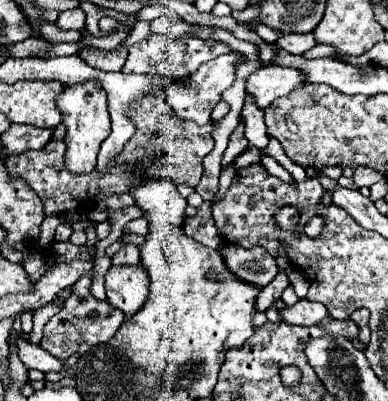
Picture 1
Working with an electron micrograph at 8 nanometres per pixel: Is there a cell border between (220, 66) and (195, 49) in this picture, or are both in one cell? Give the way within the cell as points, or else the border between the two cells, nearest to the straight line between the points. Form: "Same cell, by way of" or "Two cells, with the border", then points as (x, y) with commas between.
Two cells, with the border (177, 81), (188, 79), (193, 73), (197, 72), (197, 69), (203, 63), (230, 53), (232, 50)

